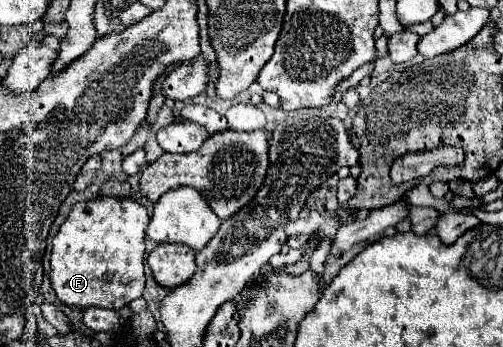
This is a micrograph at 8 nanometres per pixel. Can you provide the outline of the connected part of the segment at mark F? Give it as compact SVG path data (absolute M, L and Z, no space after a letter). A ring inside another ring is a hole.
M95 198L77 202L53 238L51 286L57 298L71 308L119 310L139 298L145 288L143 258L147 210L135 198Z

